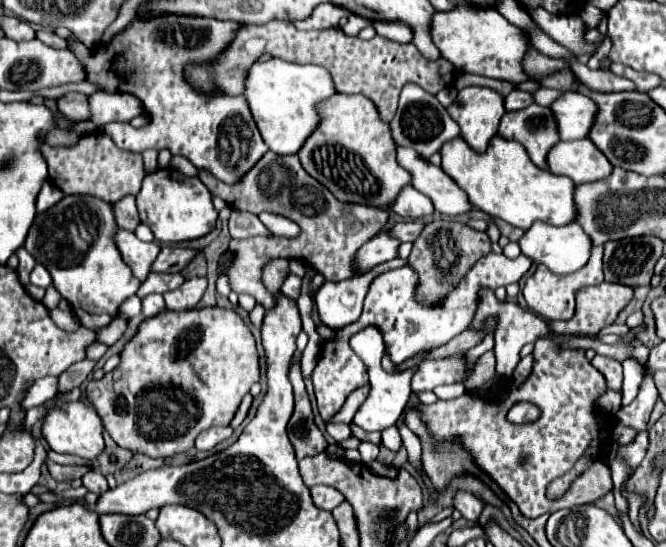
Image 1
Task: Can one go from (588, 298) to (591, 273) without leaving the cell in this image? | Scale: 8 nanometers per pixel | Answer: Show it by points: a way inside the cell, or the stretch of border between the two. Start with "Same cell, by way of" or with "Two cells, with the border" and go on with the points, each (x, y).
Two cells, with the border (550, 323), (553, 321), (570, 320), (575, 314), (577, 293), (581, 289), (598, 286), (598, 284), (605, 281)

